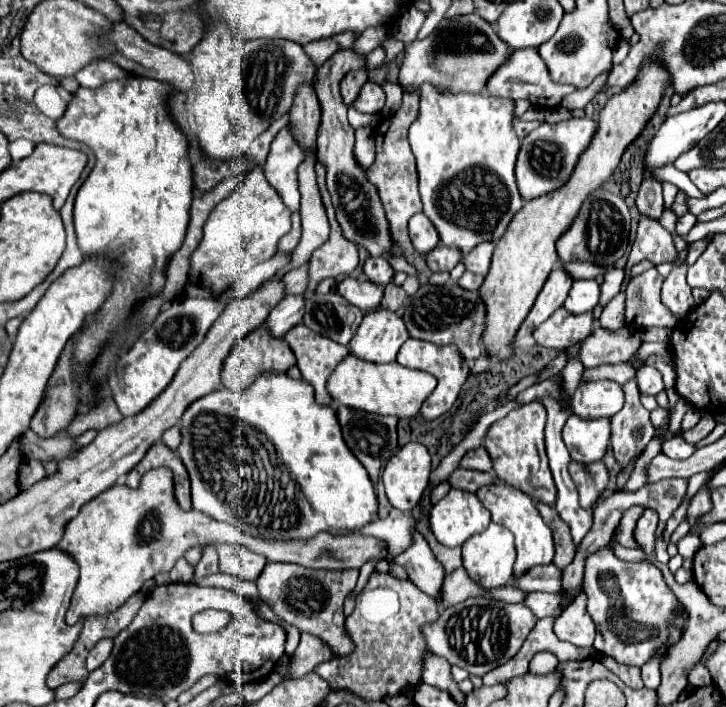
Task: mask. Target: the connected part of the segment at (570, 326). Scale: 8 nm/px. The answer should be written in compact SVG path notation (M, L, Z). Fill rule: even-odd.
M560 307L548 321L534 329L534 339L538 345L552 349L568 349L570 345L584 341L594 331L592 311L574 315Z

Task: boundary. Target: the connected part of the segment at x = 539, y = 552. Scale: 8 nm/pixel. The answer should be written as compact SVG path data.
M506 483L500 485L484 485L484 489L476 491L478 499L484 503L484 507L492 513L492 521L498 525L504 525L506 529L512 531L516 537L516 563L514 563L514 573L522 575L534 565L550 563L554 557L554 543L552 543L552 531L550 527L542 521L532 497L528 497L524 491L510 487Z

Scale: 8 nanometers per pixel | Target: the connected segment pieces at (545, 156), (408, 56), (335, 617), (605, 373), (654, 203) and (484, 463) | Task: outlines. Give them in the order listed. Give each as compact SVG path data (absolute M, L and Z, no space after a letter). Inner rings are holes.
M572 117L568 121L542 123L538 129L528 133L522 139L518 161L516 161L516 181L520 187L522 199L528 201L528 199L546 195L546 193L562 187L568 181L580 153L588 147L594 131L596 131L596 123L592 119Z
M460 15L442 19L442 23L426 39L416 39L404 49L400 65L400 85L420 87L424 81L432 81L438 89L452 93L482 93L488 77L508 59L508 45L496 35L496 27L484 21L480 15Z
M266 563L260 577L256 579L258 593L272 611L288 625L298 627L300 633L312 633L326 641L338 657L352 653L352 641L344 633L344 599L356 587L358 569L330 571L330 569L310 569L294 563Z
M618 363L618 365L600 365L600 367L592 367L584 371L582 383L590 383L590 381L598 381L598 379L612 379L620 385L624 385L630 377L636 375L636 369L626 365L626 363Z
M644 177L638 197L636 197L636 205L640 209L642 215L650 215L650 217L660 217L664 205L662 205L662 183L652 179L652 177Z
M482 445L478 449L474 449L474 451L468 451L462 457L460 465L466 467L466 469L478 469L478 471L492 473L492 461L490 461L490 457L488 457L488 453L486 453L486 449Z

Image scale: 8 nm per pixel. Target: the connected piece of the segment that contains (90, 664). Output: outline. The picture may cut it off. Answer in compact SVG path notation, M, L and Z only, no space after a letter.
M104 639L104 641L98 641L96 643L96 647L88 653L88 659L86 659L86 667L90 669L90 671L94 671L94 669L98 669L106 659L108 659L108 655L110 655L110 651L112 651L112 639Z

